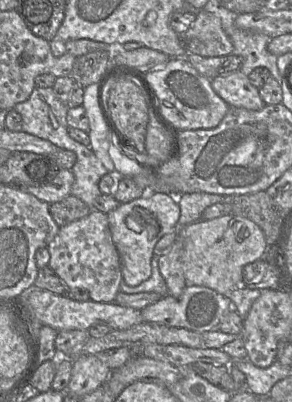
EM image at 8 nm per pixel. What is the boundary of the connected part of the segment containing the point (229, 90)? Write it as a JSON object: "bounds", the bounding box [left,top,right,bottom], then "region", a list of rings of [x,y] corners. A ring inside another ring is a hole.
{"bounds":[211,70,266,111],"region":[[[240,70],[222,74],[211,80],[215,93],[229,106],[259,111],[266,105],[259,89],[253,86]]]}

